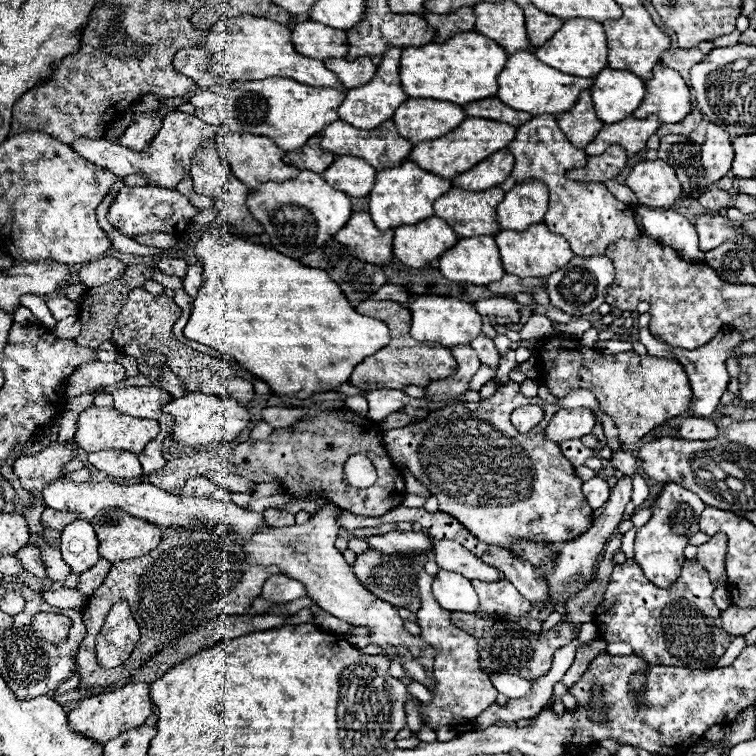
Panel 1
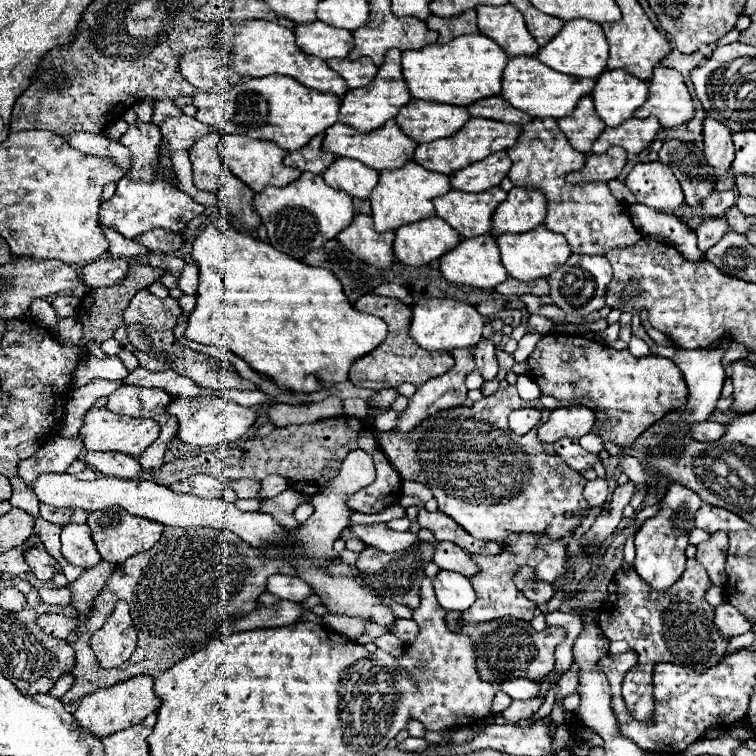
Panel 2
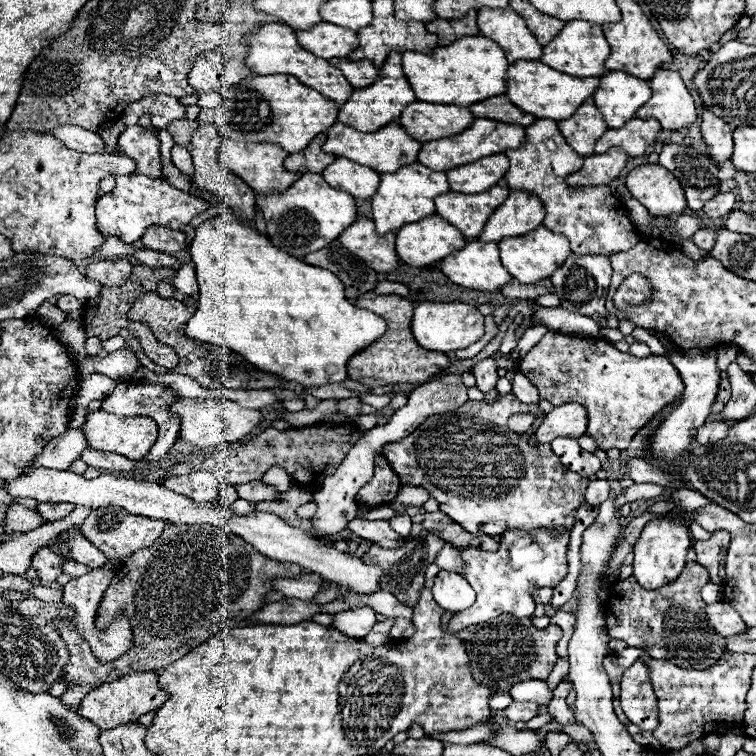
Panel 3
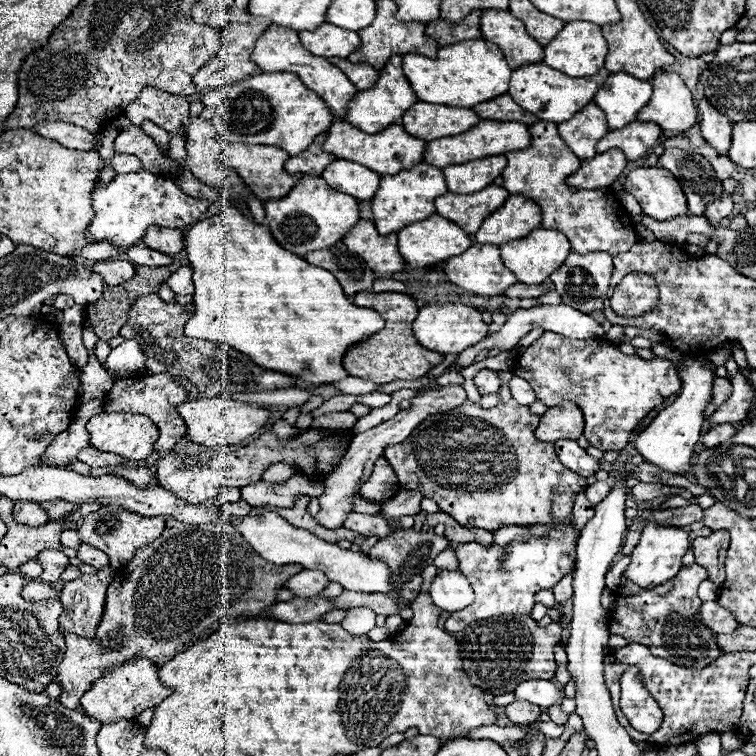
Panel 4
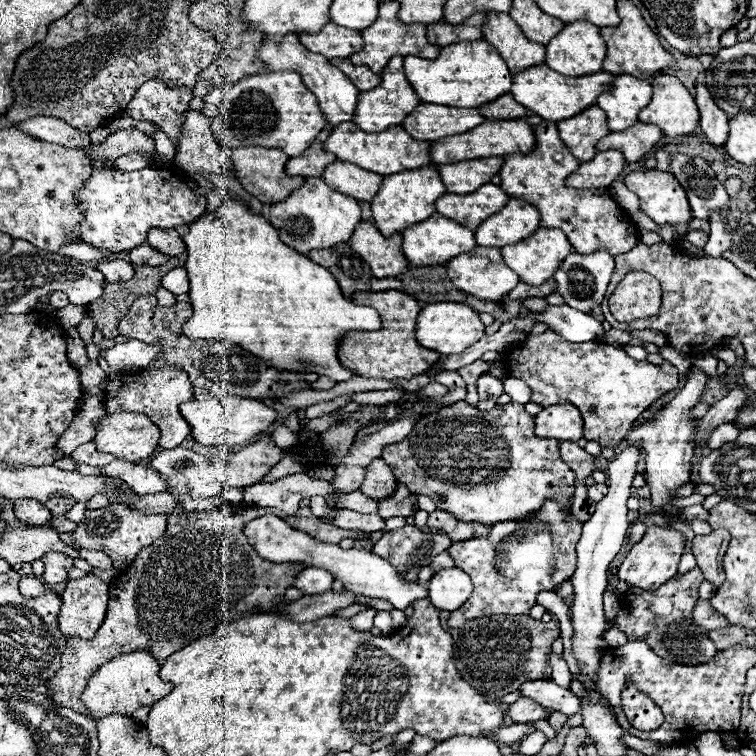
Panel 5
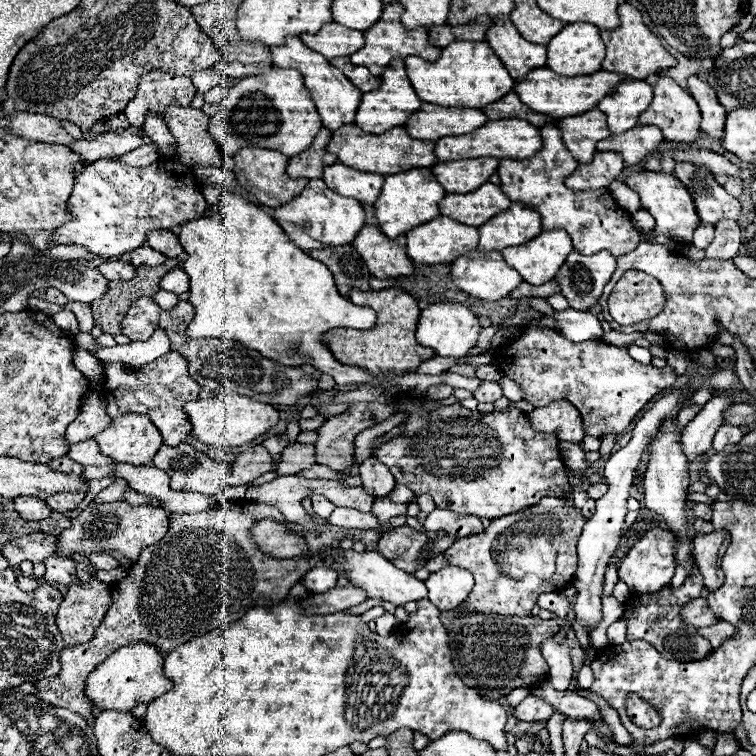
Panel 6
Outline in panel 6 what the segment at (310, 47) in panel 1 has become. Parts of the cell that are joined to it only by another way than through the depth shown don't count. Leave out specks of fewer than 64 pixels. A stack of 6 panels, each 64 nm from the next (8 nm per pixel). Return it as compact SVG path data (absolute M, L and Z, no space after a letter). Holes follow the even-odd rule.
M330 22L318 34L300 34L300 40L314 52L320 52L328 60L350 56L364 46L364 36L358 30L348 30L342 24Z

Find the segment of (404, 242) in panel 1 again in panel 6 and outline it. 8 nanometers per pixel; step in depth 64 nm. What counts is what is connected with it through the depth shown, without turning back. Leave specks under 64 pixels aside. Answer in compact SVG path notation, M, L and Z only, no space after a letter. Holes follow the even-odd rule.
M438 216L406 232L406 252L418 264L448 264L478 248L478 228Z

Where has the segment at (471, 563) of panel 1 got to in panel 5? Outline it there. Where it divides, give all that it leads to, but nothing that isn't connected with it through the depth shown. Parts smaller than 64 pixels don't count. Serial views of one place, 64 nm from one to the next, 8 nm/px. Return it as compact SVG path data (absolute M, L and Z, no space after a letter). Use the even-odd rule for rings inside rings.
M442 552L442 554L438 554L436 558L434 558L434 562L430 564L430 568L432 570L446 570L446 568L452 568L454 566L454 560L452 560L452 556L448 554L448 552Z

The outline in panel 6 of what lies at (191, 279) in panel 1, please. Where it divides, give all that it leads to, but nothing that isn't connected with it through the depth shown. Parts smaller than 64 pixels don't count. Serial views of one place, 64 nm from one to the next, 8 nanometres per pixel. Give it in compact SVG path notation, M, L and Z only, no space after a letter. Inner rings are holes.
M174 268L160 280L160 288L166 292L174 294L184 294L188 292L188 274L182 268Z

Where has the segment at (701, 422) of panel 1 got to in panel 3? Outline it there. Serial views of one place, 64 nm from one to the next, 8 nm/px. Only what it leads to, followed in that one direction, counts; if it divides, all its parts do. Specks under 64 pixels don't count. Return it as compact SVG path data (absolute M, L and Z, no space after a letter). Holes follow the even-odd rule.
M706 422L696 430L696 440L700 444L716 444L728 434L728 424L726 422Z

